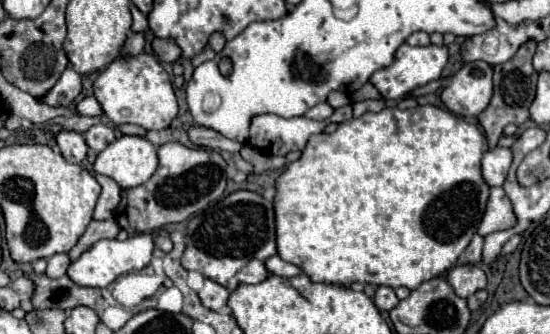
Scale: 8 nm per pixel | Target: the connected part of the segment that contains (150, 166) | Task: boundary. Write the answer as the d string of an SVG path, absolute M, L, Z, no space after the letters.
M122 135L96 159L94 171L112 177L122 189L146 183L158 167L156 147L146 137Z

